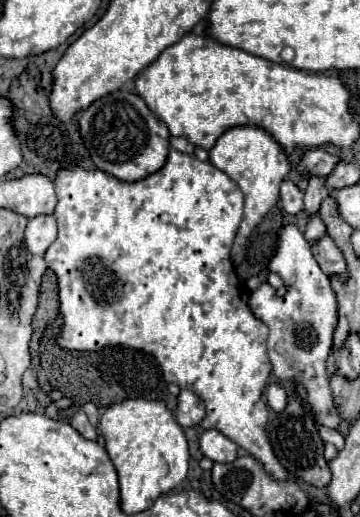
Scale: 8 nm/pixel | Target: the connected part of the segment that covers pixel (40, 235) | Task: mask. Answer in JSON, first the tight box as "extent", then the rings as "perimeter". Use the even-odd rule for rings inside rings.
{"extent":[26,215,58,255],"perimeter":[[[36,215],[26,225],[26,249],[34,255],[44,255],[58,235],[54,215]]]}

